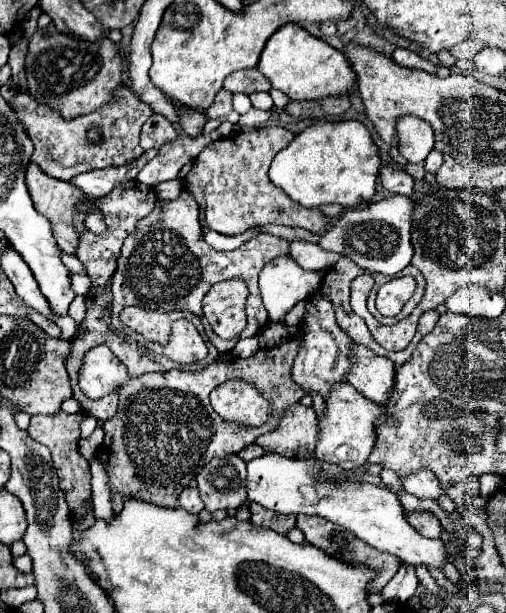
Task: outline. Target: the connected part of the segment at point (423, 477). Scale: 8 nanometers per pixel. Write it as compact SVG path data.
M417 470L417 472L409 474L409 476L405 476L403 488L409 494L417 496L417 498L435 500L435 498L439 498L443 494L441 486L439 486L439 482L437 482L437 478L435 478L435 474L431 470Z

